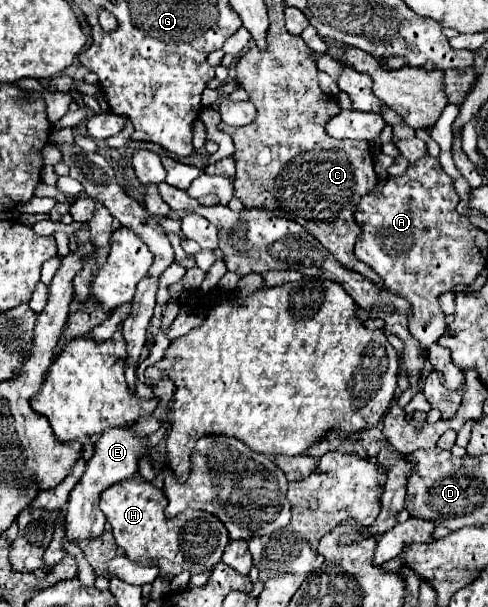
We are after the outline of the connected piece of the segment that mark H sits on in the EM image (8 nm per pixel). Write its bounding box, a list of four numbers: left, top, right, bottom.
[100,477,230,577]

